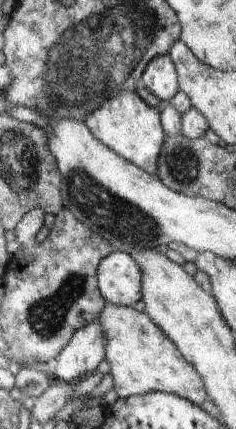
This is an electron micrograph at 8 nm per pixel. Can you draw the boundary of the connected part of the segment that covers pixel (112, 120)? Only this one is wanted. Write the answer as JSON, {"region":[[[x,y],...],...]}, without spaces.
{"region":[[[127,89],[107,101],[103,98],[101,105],[89,113],[84,123],[101,143],[105,143],[117,155],[147,171],[149,175],[157,176],[157,161],[166,133],[161,125],[160,112],[157,108],[149,107],[135,90]]]}

